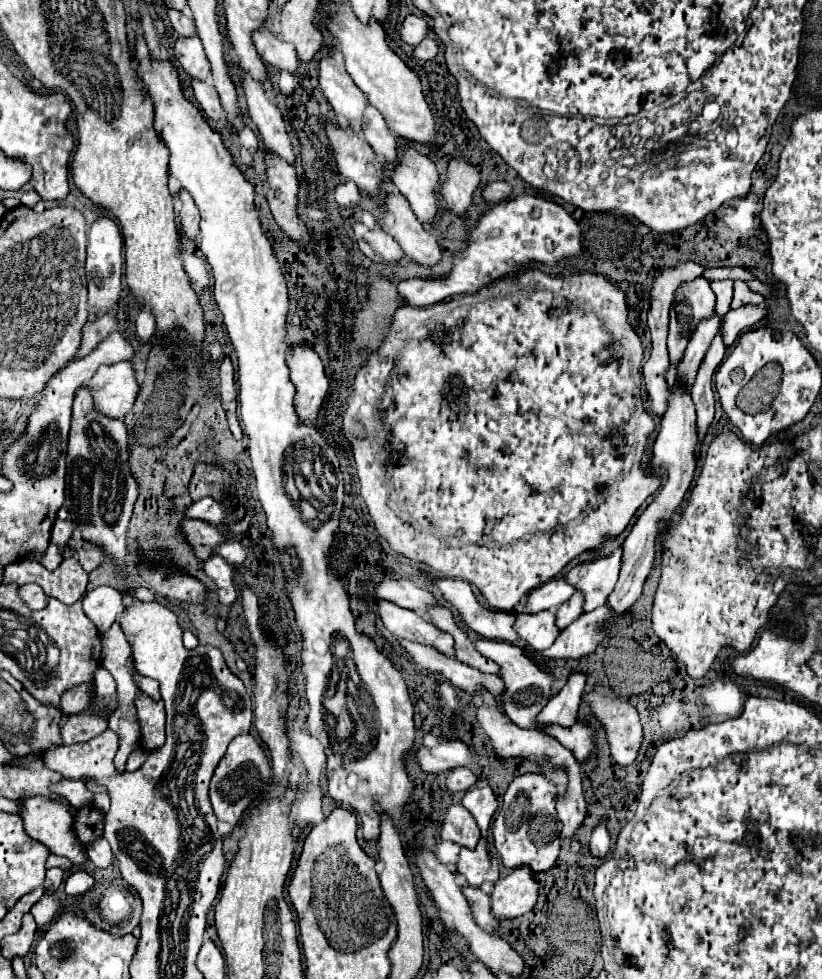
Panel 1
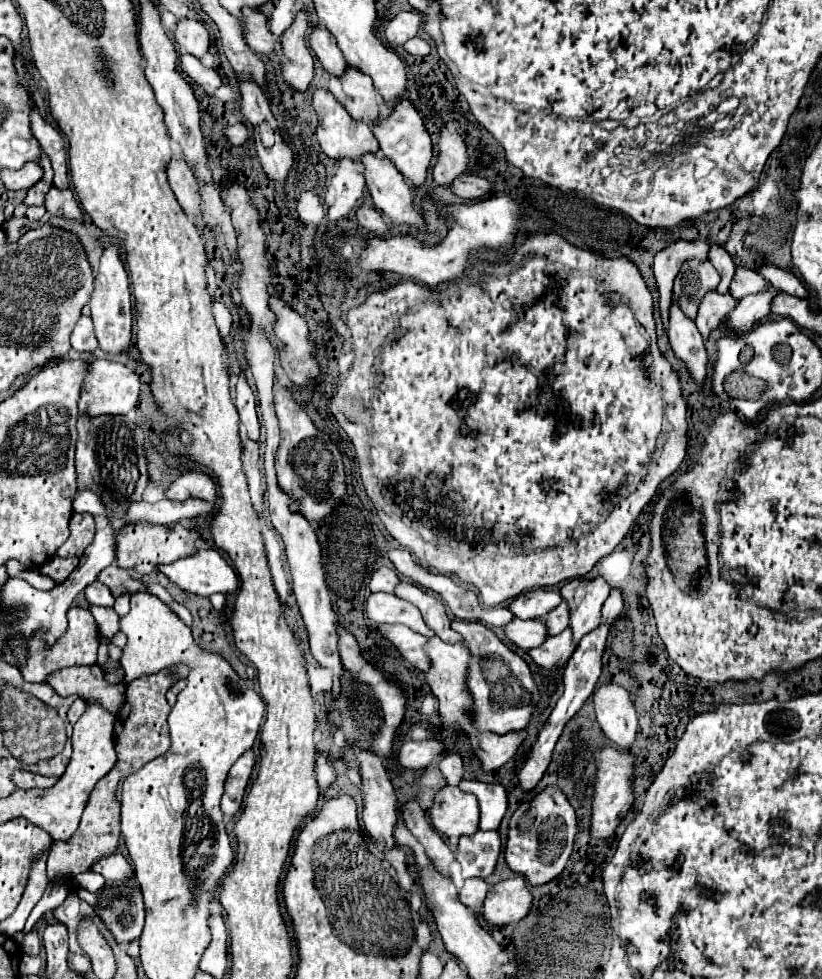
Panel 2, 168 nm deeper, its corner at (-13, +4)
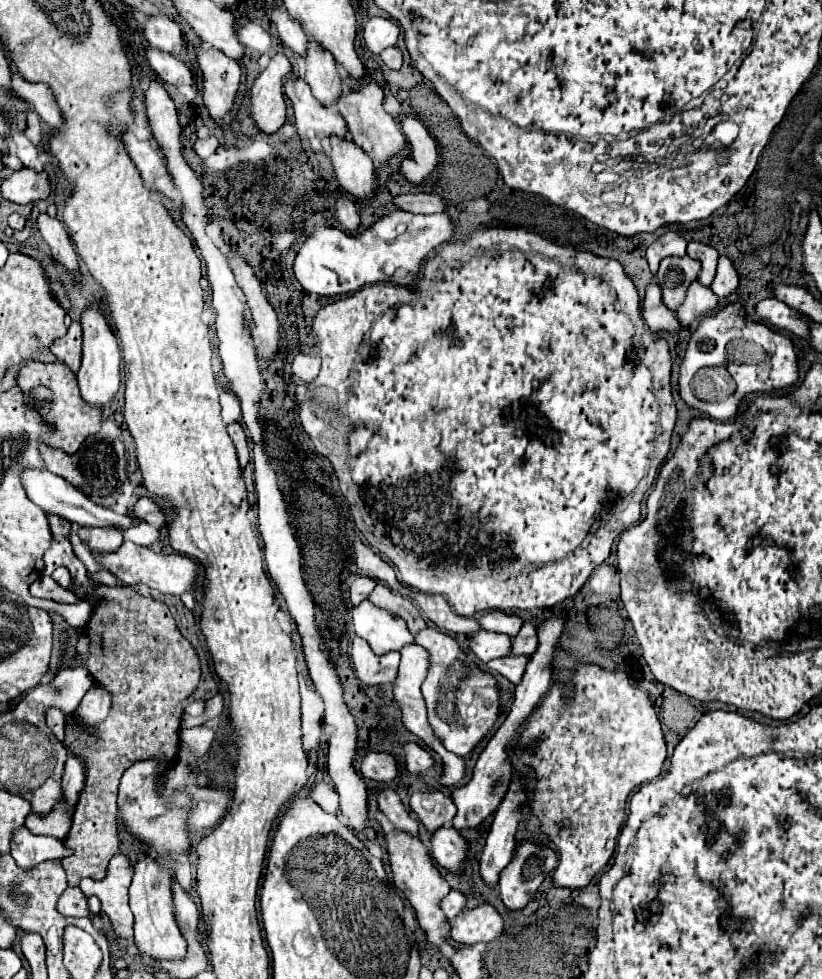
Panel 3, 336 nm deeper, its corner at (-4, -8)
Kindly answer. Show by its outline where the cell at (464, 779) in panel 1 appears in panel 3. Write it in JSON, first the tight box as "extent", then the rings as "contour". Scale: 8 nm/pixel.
{"extent":[404,742,434,776],"contour":[[[414,742],[404,744],[404,766],[410,774],[422,776],[424,772],[434,768],[434,758],[428,754],[428,750],[420,748]]]}

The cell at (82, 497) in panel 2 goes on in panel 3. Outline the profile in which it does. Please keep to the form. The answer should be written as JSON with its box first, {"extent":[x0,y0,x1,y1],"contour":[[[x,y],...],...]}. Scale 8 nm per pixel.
{"extent":[20,468,138,530],"contour":[[[40,468],[40,470],[22,470],[20,472],[20,478],[24,482],[24,490],[28,494],[28,498],[40,506],[44,512],[52,512],[52,514],[58,514],[62,516],[64,520],[72,522],[72,524],[78,524],[78,526],[120,526],[122,530],[136,524],[138,520],[134,520],[132,516],[122,516],[122,514],[116,514],[114,510],[110,508],[104,508],[104,506],[96,506],[92,500],[88,500],[80,490],[76,490],[74,486],[70,486],[64,478]]]}

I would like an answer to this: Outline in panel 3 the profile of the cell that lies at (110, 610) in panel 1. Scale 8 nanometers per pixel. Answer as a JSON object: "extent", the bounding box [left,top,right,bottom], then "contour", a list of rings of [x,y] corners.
{"extent":[30,576,78,604],"contour":[[[40,576],[36,582],[32,582],[30,594],[36,598],[50,598],[50,600],[62,602],[62,604],[76,604],[78,602],[78,598],[70,590],[62,588],[50,576]]]}

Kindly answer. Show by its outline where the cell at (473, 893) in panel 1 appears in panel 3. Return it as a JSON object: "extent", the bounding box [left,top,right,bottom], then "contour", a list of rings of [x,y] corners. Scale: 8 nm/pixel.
{"extent":[440,890,466,920],"contour":[[[450,890],[450,894],[440,902],[440,908],[448,920],[454,920],[464,910],[464,906],[466,906],[466,896],[458,890]]]}

